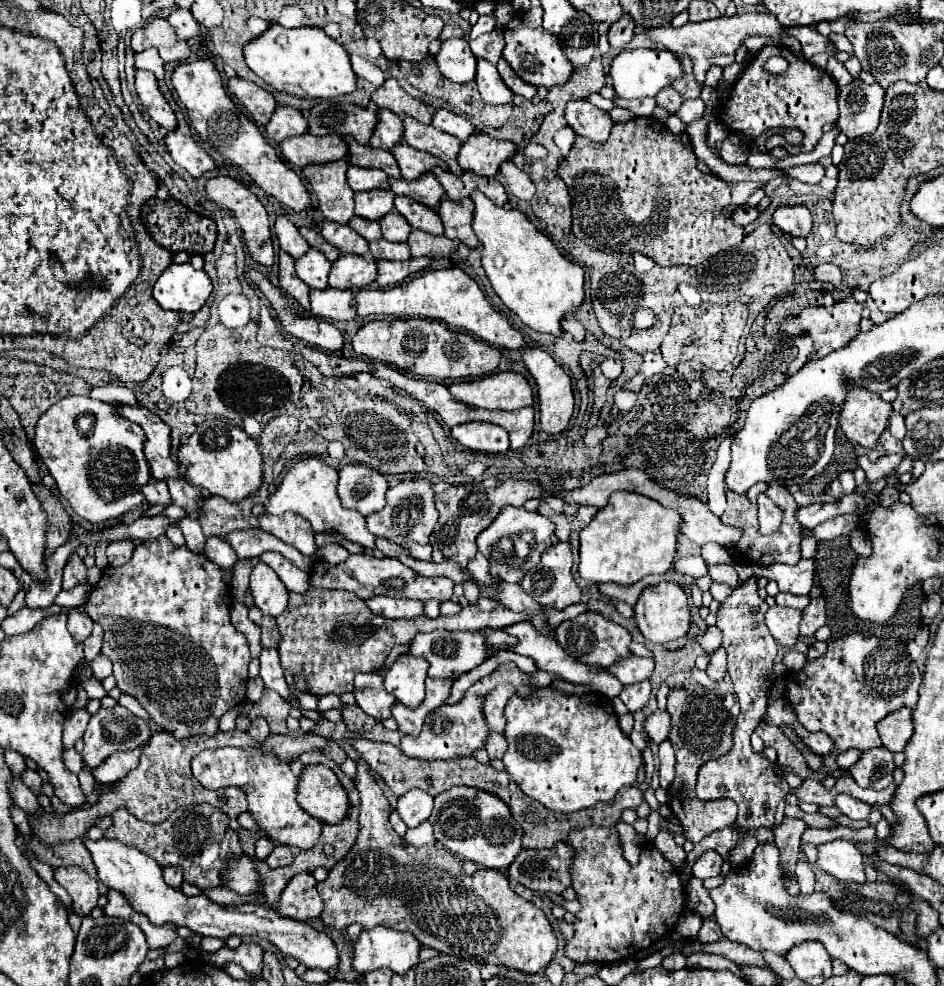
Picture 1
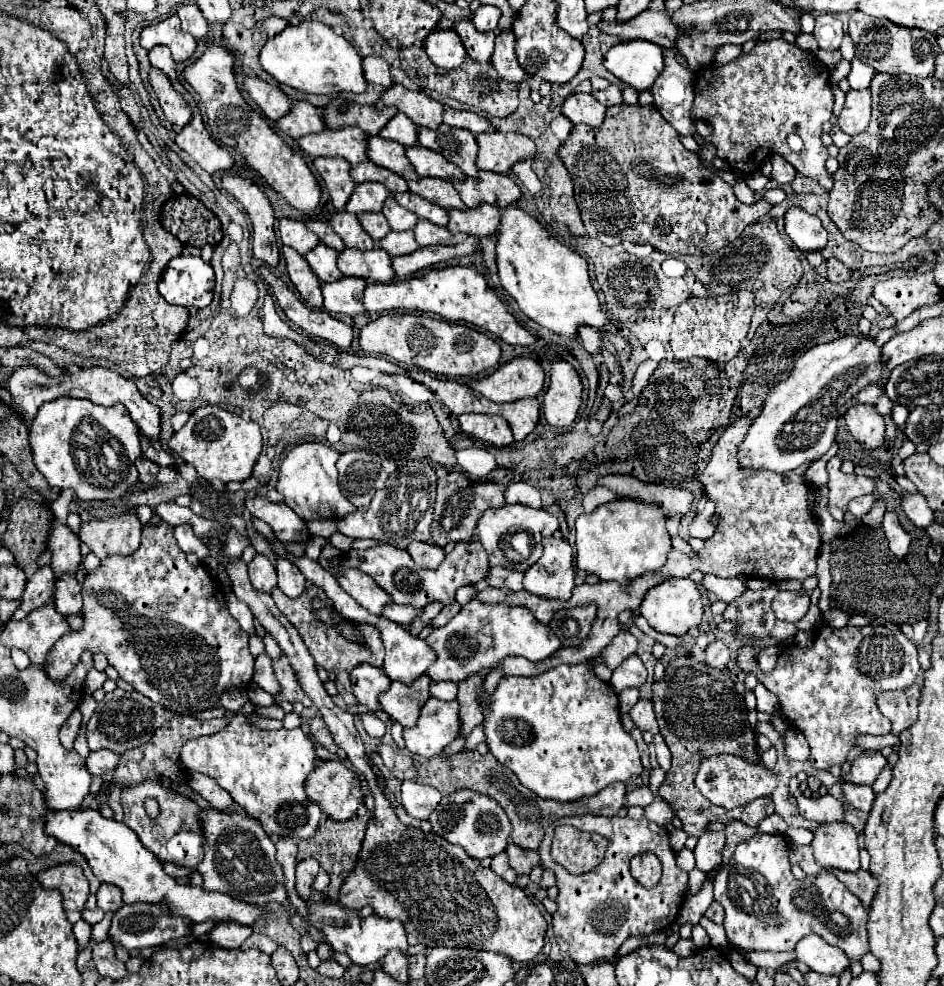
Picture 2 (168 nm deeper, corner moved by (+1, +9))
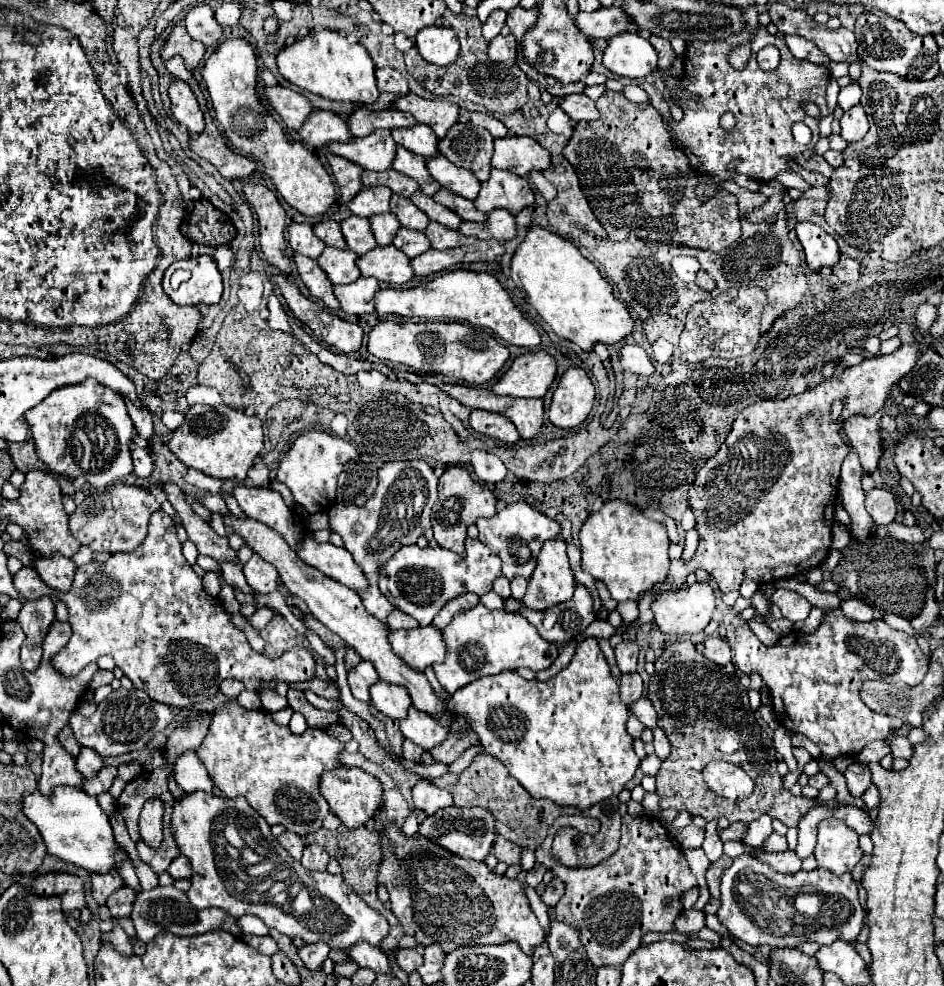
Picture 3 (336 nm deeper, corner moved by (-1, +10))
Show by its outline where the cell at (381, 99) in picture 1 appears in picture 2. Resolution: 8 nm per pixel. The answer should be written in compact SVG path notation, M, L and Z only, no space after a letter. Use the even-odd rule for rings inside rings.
M393 83L389 89L383 91L381 101L385 105L397 107L419 127L423 125L423 127L435 129L437 125L441 125L443 105L439 101L431 99L429 95L425 95L423 91L409 91L403 85Z

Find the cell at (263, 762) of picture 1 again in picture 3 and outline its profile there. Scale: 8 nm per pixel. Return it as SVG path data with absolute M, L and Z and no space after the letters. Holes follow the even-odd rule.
M227 700L217 708L209 734L203 744L197 748L199 758L203 760L213 784L227 796L243 796L251 808L255 808L271 826L283 824L289 832L305 836L321 828L323 818L329 814L329 804L319 792L319 780L325 770L333 770L339 764L339 752L345 750L345 744L329 736L323 728L307 728L303 734L293 734L289 726L279 726L273 722L271 712L265 708L247 710L237 700Z

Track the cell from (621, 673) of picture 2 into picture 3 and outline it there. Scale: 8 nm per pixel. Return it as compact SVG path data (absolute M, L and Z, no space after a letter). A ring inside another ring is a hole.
M621 642L615 646L615 656L617 656L617 666L621 672L635 672L637 670L637 644L631 642Z

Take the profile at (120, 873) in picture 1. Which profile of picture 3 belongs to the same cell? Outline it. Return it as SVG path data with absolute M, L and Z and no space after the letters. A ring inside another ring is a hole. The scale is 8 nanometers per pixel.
M57 786L51 796L43 796L39 790L23 794L23 814L37 826L47 846L47 852L69 862L81 866L89 872L111 872L115 868L115 850L119 850L113 830L109 824L109 816L101 810L95 796L89 796L81 788L75 786Z

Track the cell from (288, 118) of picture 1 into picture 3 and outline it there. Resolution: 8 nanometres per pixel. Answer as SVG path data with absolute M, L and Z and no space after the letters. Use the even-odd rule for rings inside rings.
M315 110L315 114L309 116L307 124L303 124L303 128L297 134L303 138L303 142L315 148L327 146L331 142L353 140L353 134L345 118L341 118L335 112L327 112L327 110Z

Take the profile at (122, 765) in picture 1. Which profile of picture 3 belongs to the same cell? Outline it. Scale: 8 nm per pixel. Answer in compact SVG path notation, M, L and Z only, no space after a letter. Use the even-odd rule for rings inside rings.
M81 748L81 754L75 758L75 768L81 772L85 780L93 778L101 770L101 766L103 766L101 756L89 748Z

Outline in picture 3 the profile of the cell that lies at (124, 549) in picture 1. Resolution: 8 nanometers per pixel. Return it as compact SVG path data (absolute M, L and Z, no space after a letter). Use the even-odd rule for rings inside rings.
M115 482L109 494L87 496L69 516L69 532L73 538L89 546L93 552L127 552L135 550L147 536L147 522L153 512L161 510L161 502L145 488Z

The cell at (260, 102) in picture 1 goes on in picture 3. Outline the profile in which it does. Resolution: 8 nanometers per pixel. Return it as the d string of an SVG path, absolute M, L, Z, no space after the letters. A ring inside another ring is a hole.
M283 86L265 88L265 96L269 98L269 104L277 110L277 114L283 118L285 126L293 130L299 130L309 118L309 114L315 112L311 102L303 94Z

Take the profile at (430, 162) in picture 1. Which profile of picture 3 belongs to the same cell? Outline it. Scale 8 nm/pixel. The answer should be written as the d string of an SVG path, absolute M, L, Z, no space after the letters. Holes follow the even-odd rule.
M435 156L427 160L427 168L431 176L447 190L451 190L457 196L463 196L467 200L475 200L475 196L481 190L481 182L475 178L473 172L459 168L451 164L445 156Z

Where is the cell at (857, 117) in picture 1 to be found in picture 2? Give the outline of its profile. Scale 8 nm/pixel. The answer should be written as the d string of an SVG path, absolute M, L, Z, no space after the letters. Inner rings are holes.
M849 89L845 107L839 115L839 127L847 135L857 135L867 129L871 119L871 89Z

